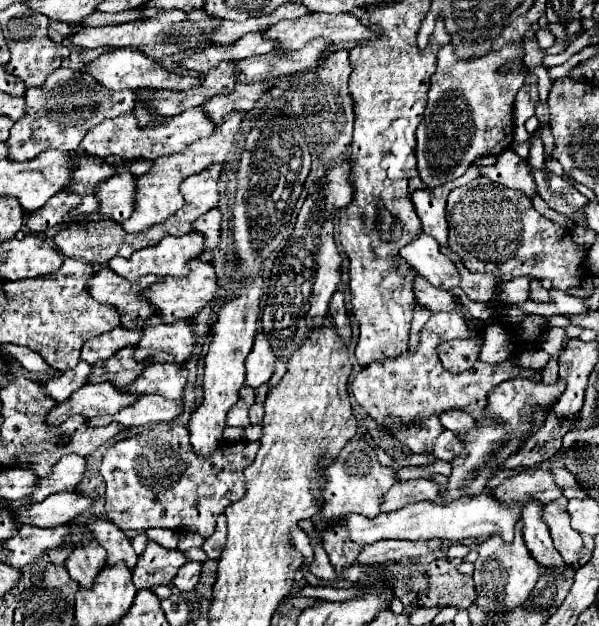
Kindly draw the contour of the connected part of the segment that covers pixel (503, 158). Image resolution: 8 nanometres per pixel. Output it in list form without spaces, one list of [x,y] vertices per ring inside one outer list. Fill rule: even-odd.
[[[504,150],[504,154],[498,156],[498,162],[494,166],[480,168],[480,176],[486,176],[492,182],[504,184],[508,188],[520,190],[526,196],[532,196],[536,192],[536,184],[530,174],[530,166],[512,150]]]

